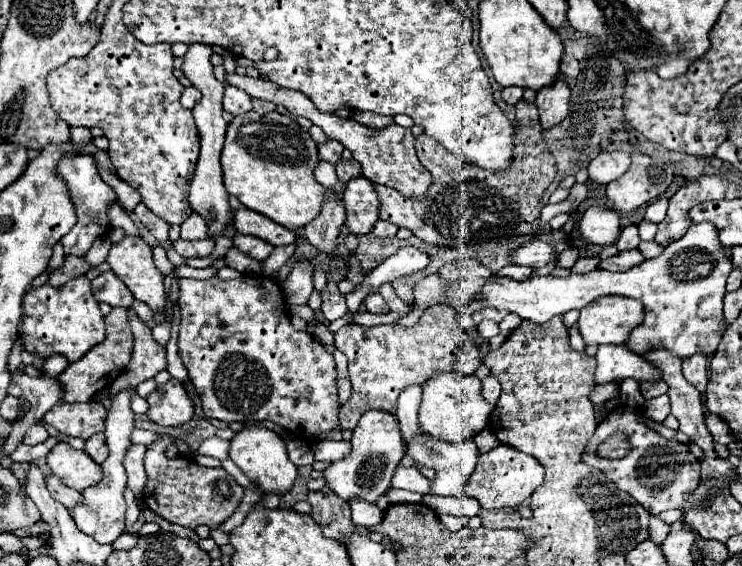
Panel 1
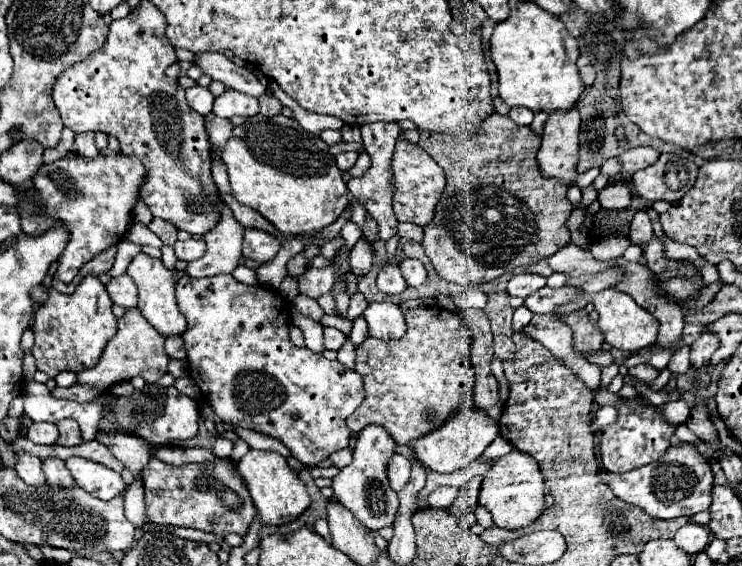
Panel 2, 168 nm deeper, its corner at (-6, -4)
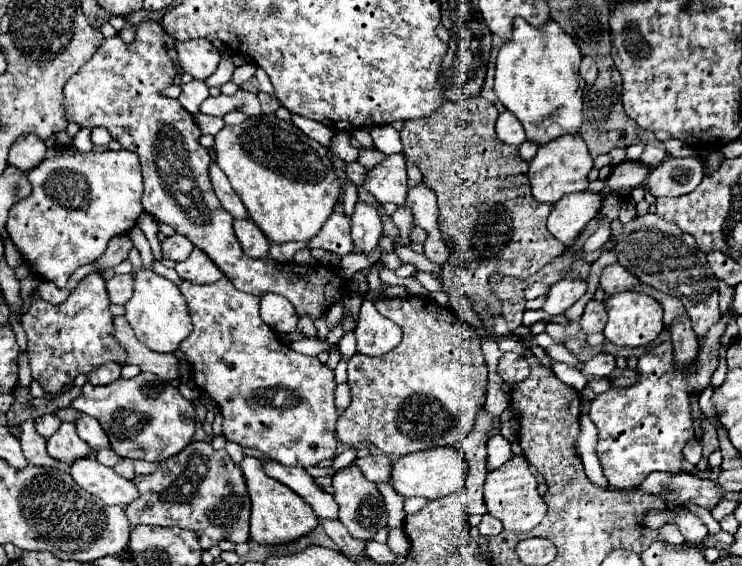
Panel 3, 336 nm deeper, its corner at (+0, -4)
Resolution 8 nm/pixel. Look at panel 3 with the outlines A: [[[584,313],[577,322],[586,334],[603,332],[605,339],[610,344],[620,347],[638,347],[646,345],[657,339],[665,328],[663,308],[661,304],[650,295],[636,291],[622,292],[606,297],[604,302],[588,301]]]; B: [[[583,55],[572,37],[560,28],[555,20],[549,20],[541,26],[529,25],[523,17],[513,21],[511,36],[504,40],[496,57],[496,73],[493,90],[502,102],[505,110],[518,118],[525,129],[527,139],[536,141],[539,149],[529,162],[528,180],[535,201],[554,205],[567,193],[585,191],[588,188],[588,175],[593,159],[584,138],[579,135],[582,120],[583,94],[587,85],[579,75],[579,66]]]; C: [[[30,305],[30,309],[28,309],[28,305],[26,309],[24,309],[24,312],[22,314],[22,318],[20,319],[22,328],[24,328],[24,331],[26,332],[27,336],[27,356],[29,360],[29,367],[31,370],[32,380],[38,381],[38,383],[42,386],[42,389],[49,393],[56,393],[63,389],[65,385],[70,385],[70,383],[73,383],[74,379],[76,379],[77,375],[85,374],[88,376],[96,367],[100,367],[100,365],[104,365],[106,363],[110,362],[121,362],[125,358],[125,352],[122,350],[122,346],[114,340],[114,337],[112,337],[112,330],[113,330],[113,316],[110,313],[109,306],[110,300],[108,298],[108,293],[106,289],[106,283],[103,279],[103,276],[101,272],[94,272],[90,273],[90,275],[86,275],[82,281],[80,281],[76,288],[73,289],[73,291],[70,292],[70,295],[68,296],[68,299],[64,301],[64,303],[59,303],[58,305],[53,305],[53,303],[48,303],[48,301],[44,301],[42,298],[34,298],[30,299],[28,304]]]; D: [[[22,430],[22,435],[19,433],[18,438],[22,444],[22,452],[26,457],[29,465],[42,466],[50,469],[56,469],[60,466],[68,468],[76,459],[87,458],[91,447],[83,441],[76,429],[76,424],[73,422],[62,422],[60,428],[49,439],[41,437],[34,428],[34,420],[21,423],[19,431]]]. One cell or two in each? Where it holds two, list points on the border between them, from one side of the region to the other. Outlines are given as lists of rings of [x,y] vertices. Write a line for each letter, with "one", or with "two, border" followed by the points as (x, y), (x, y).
A: two, border (604, 301), (607, 318), (602, 329), (603, 331)
B: two, border (578, 133), (565, 132), (539, 146)
C: one
D: two, border (47, 439), (47, 453), (61, 465)

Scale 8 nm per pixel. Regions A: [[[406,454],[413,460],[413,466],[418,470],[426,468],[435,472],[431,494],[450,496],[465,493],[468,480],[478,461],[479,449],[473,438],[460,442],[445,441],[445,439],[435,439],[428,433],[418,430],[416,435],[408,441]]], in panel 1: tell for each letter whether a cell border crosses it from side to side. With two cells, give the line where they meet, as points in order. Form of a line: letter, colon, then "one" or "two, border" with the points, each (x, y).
A: one

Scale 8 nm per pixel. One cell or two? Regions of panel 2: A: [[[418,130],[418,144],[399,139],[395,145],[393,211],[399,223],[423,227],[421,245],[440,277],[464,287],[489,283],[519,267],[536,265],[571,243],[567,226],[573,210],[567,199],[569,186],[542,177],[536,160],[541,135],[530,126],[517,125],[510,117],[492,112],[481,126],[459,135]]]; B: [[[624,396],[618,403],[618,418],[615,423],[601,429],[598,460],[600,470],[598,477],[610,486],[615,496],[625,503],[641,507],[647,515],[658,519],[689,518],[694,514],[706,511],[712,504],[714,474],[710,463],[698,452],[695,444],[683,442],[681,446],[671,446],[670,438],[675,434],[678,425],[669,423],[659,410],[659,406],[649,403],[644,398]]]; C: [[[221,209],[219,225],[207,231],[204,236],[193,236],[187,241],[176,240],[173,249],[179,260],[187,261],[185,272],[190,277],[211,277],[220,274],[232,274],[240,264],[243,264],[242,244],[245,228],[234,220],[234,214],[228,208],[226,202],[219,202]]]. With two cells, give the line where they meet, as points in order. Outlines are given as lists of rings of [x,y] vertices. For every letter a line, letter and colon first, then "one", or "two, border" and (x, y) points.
A: two, border (416, 144), (437, 163), (446, 179), (431, 221), (423, 227)
B: two, border (670, 445), (656, 460), (632, 470), (610, 472), (602, 468), (600, 469)
C: two, border (202, 237), (205, 250), (198, 258), (188, 262)

